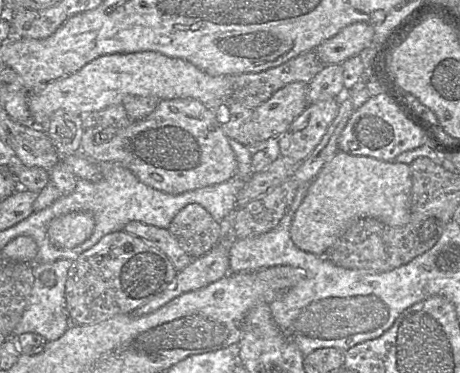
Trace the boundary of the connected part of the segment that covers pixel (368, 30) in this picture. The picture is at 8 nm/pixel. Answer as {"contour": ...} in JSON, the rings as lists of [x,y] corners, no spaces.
{"contour":[[[355,22],[324,41],[315,50],[324,65],[342,64],[347,59],[373,45],[373,27],[364,22]]]}

